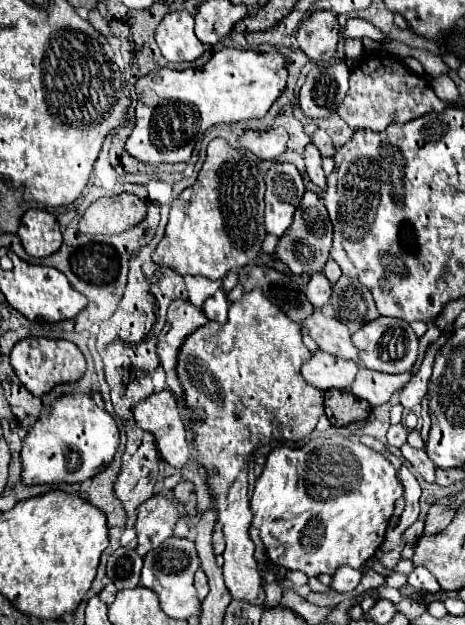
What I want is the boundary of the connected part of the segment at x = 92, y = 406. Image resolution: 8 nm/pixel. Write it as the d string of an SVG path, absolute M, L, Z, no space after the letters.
M62 394L42 410L38 422L30 426L26 438L22 440L22 482L82 482L102 472L112 462L116 448L116 420L102 406L98 406L90 394Z

